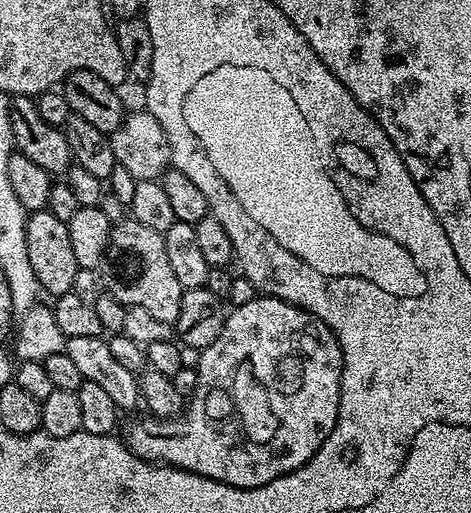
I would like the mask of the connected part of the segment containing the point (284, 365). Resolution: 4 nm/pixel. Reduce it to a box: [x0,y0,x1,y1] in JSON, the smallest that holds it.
[126,295,344,488]

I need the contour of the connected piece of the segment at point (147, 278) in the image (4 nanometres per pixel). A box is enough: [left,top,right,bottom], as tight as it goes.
[107,218,182,325]

